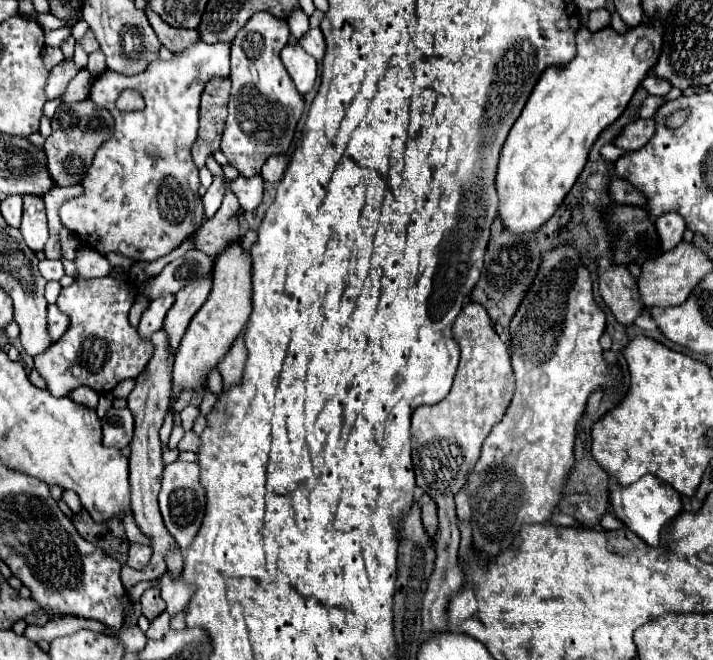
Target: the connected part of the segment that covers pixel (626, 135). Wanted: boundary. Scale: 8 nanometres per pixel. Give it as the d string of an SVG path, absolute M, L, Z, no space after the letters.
M636 119L628 127L624 127L624 131L616 137L614 145L622 147L624 151L630 151L630 149L636 151L636 149L642 149L652 139L654 133L656 133L654 119Z

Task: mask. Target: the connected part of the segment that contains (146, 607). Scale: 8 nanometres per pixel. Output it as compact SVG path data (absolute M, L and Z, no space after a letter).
M152 581L152 587L146 589L146 593L142 595L140 603L142 603L142 615L148 621L152 621L152 619L156 619L158 615L164 613L166 603L160 599L160 587L156 587L156 581Z

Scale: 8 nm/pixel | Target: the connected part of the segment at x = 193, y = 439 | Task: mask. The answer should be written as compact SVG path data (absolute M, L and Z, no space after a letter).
M186 431L182 441L178 443L178 449L180 451L194 451L196 453L196 447L198 447L198 435L194 431Z

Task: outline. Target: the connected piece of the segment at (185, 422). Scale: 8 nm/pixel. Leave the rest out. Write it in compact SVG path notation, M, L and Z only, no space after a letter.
M188 405L188 407L184 407L184 409L180 411L182 427L184 427L184 429L192 429L192 423L194 423L196 415L198 415L198 407L194 407L194 405Z

